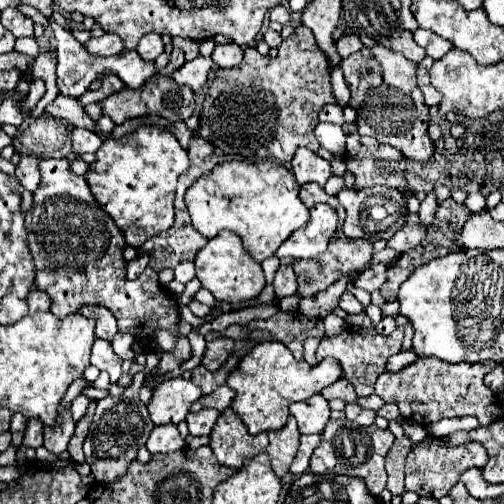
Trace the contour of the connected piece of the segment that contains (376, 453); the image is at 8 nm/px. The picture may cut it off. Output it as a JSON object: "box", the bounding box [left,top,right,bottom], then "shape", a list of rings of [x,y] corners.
{"box":[311,420,393,496],"shape":[[[329,420],[321,434],[321,444],[311,456],[311,472],[313,474],[347,474],[365,480],[367,490],[373,496],[379,496],[379,492],[385,488],[387,482],[387,472],[383,468],[383,460],[393,444],[393,434],[389,430],[379,430],[375,424],[373,426],[359,426],[353,424],[351,420]]]}

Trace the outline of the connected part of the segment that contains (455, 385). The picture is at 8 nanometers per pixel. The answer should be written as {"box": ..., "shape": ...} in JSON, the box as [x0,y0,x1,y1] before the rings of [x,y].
{"box":[375,358,503,426],"shape":[[[417,358],[413,364],[409,364],[397,374],[383,372],[377,378],[375,394],[381,396],[385,402],[397,404],[401,410],[401,416],[417,424],[419,422],[433,424],[441,418],[473,414],[479,418],[481,426],[489,426],[491,422],[503,416],[495,394],[483,384],[485,374],[495,366],[497,364],[491,360],[477,362],[477,364],[467,364],[467,362],[445,364],[443,360],[437,360],[437,358]]]}

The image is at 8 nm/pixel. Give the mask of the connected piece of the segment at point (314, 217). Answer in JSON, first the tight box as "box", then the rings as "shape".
{"box":[275,204,337,258],"shape":[[[317,204],[309,212],[309,224],[293,232],[293,236],[275,252],[277,258],[315,258],[327,250],[327,244],[337,230],[337,212],[327,204]]]}

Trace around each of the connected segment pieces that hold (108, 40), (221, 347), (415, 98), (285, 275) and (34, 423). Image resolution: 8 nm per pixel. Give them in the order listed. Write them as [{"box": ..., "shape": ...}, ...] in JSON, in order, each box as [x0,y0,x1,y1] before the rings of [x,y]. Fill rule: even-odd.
[{"box":[83,34,123,58],"shape":[[[103,34],[99,38],[91,38],[83,46],[85,46],[85,50],[91,56],[99,56],[99,58],[115,56],[115,54],[121,54],[123,52],[123,42],[119,40],[117,34]]]},{"box":[203,338,233,372],"shape":[[[223,338],[223,340],[213,340],[211,344],[207,344],[207,352],[203,356],[203,366],[211,372],[219,370],[223,366],[223,362],[227,360],[227,356],[233,352],[233,340]]]},{"box":[341,46,435,160],"shape":[[[383,46],[361,48],[359,52],[341,60],[345,82],[351,90],[349,106],[357,110],[357,126],[363,136],[373,136],[381,144],[389,144],[403,152],[409,160],[429,160],[435,144],[429,140],[429,106],[423,102],[423,92],[415,82],[417,66],[401,52]]]},{"box":[273,264,297,298],"shape":[[[283,264],[279,266],[279,270],[275,274],[273,288],[275,288],[277,298],[293,296],[297,292],[297,278],[295,278],[295,272],[293,272],[291,266],[283,266]]]},{"box":[23,418,43,448],"shape":[[[31,418],[27,422],[27,430],[23,436],[23,446],[27,448],[39,448],[43,444],[43,424],[37,418]]]}]

